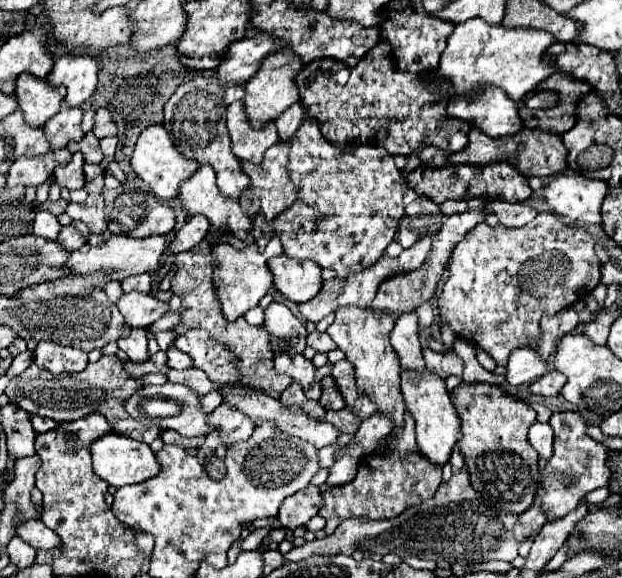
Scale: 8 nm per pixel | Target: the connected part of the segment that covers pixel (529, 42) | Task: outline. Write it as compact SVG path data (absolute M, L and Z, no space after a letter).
M482 17L468 19L456 25L448 37L448 45L436 69L436 75L446 77L452 83L450 95L470 95L478 85L502 87L514 101L528 95L540 81L558 71L558 67L544 61L546 49L554 43L554 35L548 31L528 27L506 27L502 23L492 25Z

